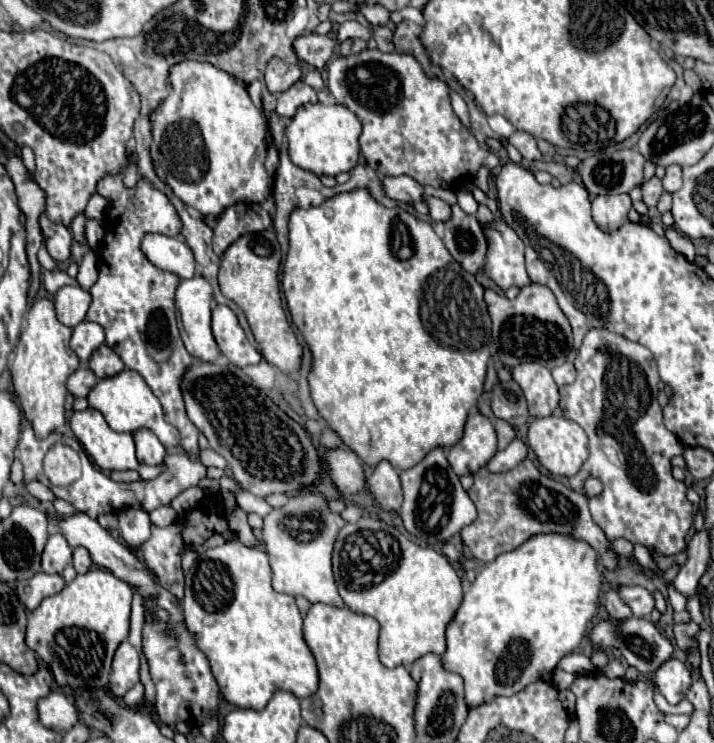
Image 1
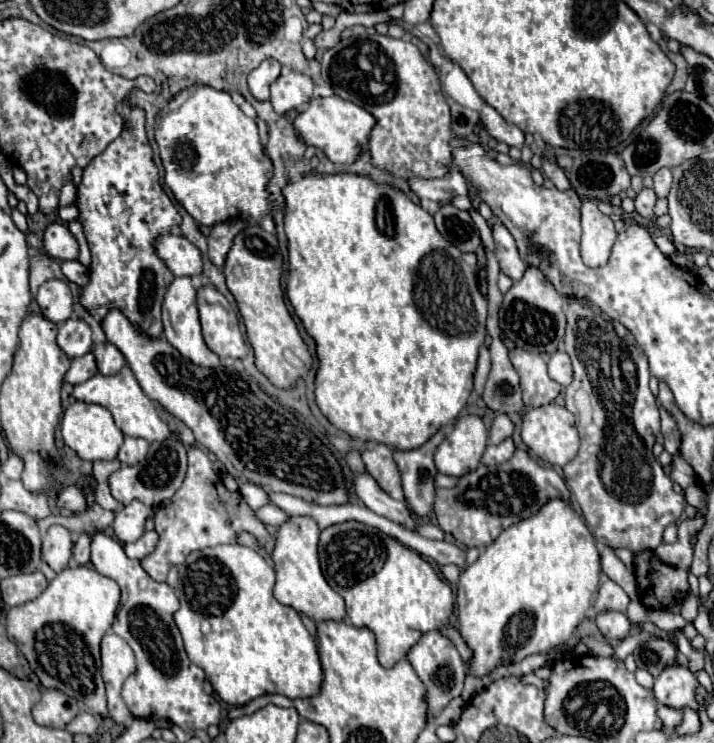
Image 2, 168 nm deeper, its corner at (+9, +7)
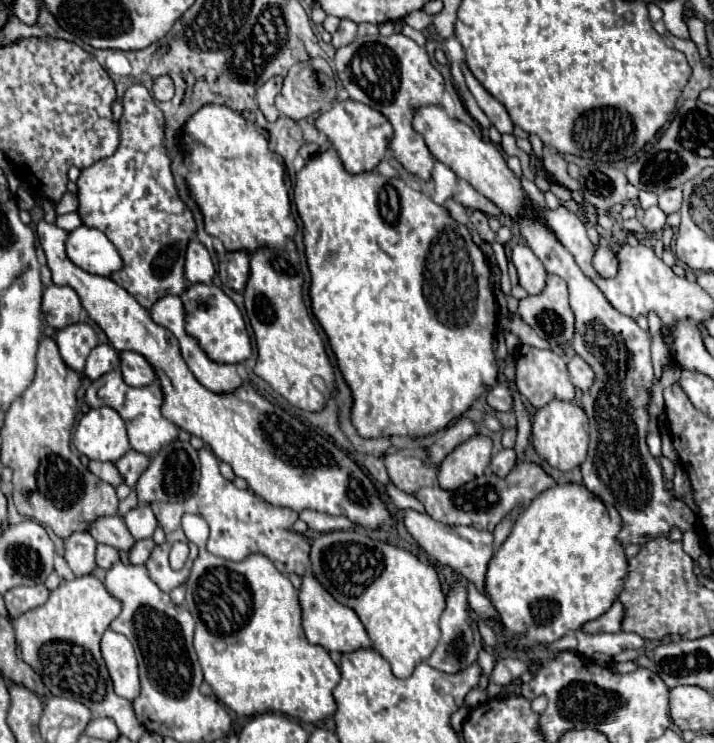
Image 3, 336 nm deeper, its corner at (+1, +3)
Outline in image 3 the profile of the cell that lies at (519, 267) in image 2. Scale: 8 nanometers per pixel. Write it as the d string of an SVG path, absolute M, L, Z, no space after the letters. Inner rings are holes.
M518 243L512 247L512 263L516 265L520 285L526 289L526 293L528 295L542 293L546 285L546 269L528 245Z

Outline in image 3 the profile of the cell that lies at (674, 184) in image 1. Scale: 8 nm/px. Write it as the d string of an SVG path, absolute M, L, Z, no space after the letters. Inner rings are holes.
M676 187L676 189L666 189L660 197L658 197L658 207L670 215L670 213L676 213L682 205L682 189Z

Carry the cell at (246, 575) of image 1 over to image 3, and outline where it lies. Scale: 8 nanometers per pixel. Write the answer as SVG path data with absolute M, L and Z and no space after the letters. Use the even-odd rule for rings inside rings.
M200 551L186 581L186 607L196 621L194 649L212 693L240 717L280 711L302 723L318 723L336 713L332 689L340 681L340 669L328 651L310 645L302 629L298 589L264 555L250 555L240 563Z

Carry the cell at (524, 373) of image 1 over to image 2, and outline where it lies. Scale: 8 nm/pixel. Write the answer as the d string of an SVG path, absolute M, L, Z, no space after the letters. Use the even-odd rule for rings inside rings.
M512 349L510 361L520 375L520 389L522 389L524 405L528 409L548 405L558 397L562 387L548 377L544 357L536 353L528 353L524 349Z

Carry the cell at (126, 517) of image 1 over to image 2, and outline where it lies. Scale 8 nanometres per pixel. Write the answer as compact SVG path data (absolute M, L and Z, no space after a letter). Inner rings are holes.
M132 501L130 505L116 511L116 517L112 523L112 531L114 531L116 539L122 543L132 543L132 541L140 539L144 533L144 521L150 513L152 513L152 509L142 505L140 501Z

